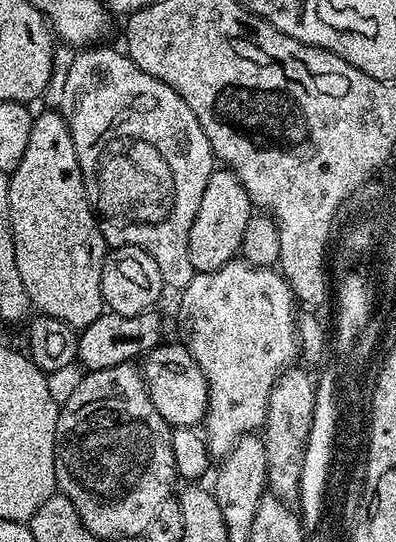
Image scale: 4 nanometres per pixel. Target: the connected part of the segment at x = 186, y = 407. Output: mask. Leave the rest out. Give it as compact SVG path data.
M160 342L152 352L142 357L141 375L147 381L147 392L153 406L157 406L157 414L161 414L167 424L195 428L202 425L207 418L207 379L186 343L167 343Z

